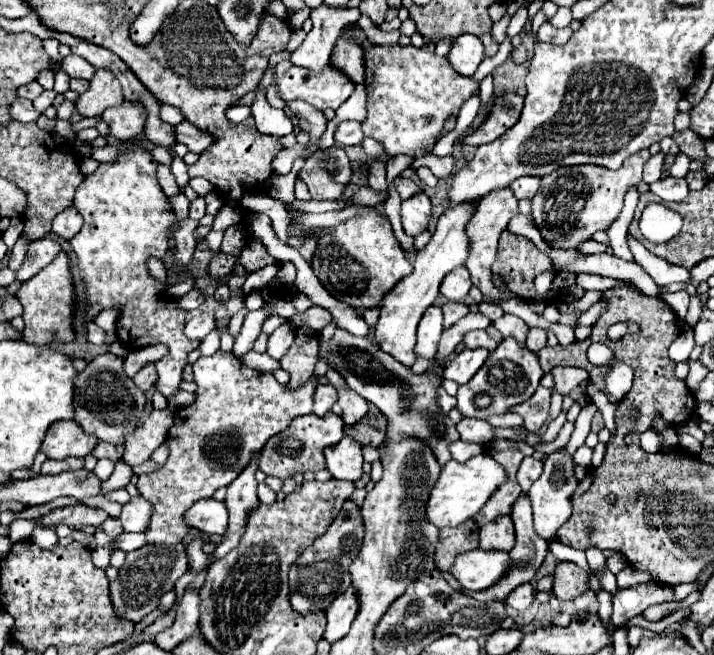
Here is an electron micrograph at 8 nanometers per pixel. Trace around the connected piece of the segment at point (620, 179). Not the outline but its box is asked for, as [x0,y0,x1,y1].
[532,148,650,248]

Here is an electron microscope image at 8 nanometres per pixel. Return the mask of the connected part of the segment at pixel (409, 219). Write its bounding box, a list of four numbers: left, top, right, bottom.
[402,192,432,236]

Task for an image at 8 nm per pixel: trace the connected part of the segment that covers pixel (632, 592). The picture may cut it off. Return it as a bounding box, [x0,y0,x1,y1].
[610,582,672,628]

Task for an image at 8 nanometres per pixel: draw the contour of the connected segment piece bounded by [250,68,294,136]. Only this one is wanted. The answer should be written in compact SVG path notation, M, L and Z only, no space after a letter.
M268 68L258 84L258 94L256 100L250 104L252 116L256 120L256 128L260 134L270 134L270 136L286 136L294 130L290 118L286 118L284 110L274 110L266 102L266 90L274 82L274 68Z

